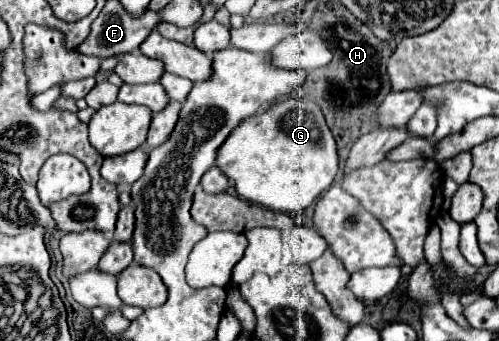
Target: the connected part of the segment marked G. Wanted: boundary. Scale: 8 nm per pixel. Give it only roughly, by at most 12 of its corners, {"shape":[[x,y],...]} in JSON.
{"shape":[[290,97],[240,121],[216,167],[290,213],[332,185],[320,107]]}

